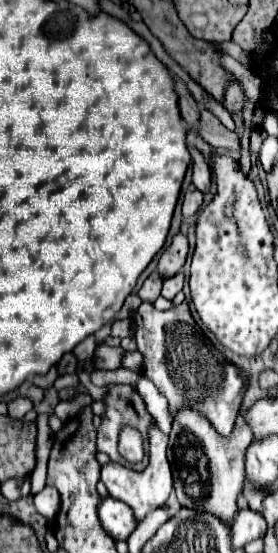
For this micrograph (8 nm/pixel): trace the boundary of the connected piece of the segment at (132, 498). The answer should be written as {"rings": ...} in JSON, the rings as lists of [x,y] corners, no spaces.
{"rings":[[[157,426],[149,430],[151,454],[149,454],[149,464],[147,464],[147,468],[145,468],[147,472],[145,472],[145,470],[137,472],[137,470],[131,470],[131,468],[125,470],[125,466],[121,466],[121,464],[111,464],[111,462],[105,464],[105,466],[101,466],[101,480],[103,480],[103,484],[107,486],[109,496],[113,496],[115,500],[121,500],[121,502],[125,502],[125,504],[129,504],[136,519],[145,516],[146,510],[147,512],[151,512],[151,510],[163,506],[163,504],[167,502],[171,490],[173,490],[172,470],[171,466],[169,466],[169,460],[167,460],[167,440],[169,440],[169,436],[163,434]]]}

